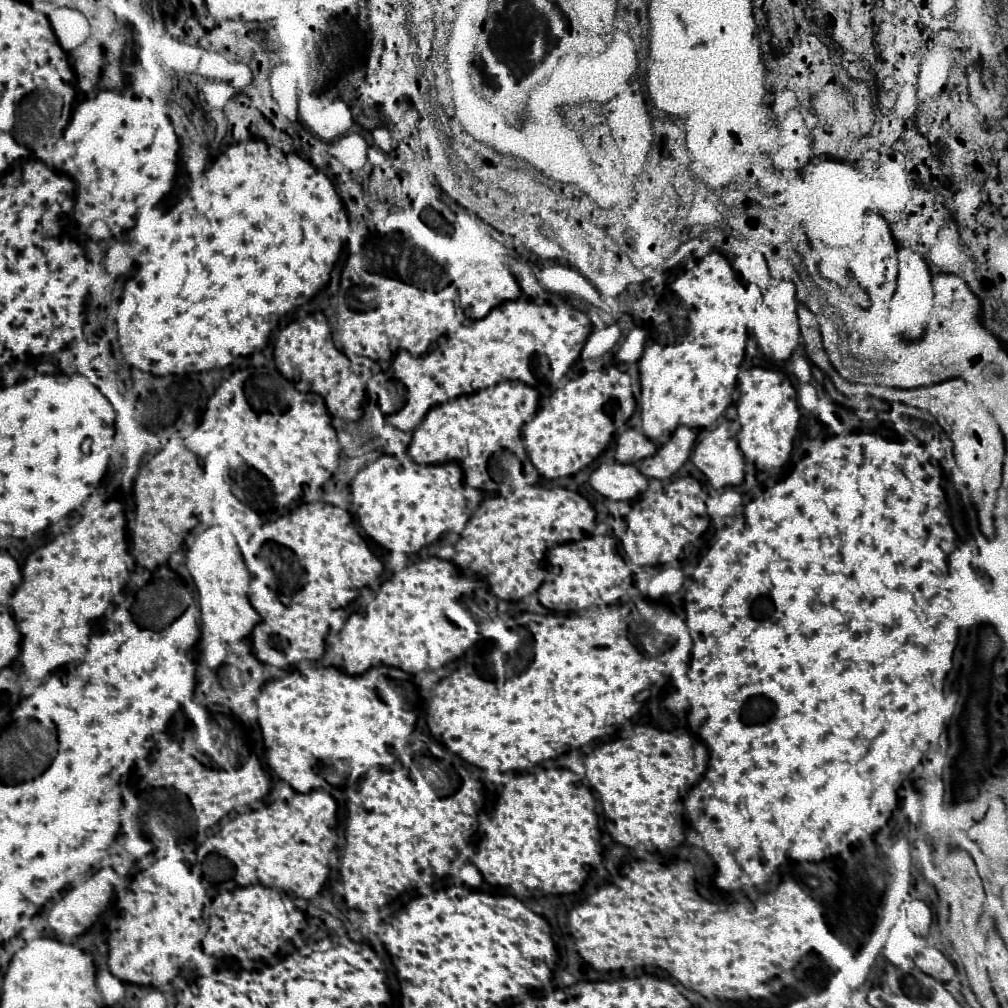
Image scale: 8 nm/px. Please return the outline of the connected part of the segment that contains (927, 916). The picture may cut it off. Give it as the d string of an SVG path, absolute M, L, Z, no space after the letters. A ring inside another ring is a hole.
M911 900L907 906L907 924L915 934L927 934L931 926L931 908L921 900Z

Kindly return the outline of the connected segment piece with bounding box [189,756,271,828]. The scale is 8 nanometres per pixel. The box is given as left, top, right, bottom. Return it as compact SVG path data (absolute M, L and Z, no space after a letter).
M251 756L245 764L237 766L237 768L215 768L211 766L211 772L203 772L203 784L199 784L191 796L189 796L189 802L195 810L195 816L197 816L197 822L203 824L203 828L207 828L207 824L215 824L219 822L223 816L227 816L233 808L237 806L245 806L257 798L261 798L263 794L267 794L267 790L271 788L271 782L269 778L265 776L263 768L261 768L261 762L257 756Z

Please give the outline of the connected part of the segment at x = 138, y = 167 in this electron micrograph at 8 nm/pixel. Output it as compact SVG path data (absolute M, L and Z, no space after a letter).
M103 90L95 98L85 100L77 106L71 122L55 144L51 166L63 170L77 184L77 198L73 208L73 218L77 224L75 236L79 240L107 240L113 238L113 228L133 228L139 210L151 202L163 198L169 190L175 174L177 158L177 136L167 114L153 102L143 98L133 98L119 94L115 90Z

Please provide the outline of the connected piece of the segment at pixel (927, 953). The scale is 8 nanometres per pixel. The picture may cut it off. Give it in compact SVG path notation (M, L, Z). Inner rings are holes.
M927 946L921 954L915 956L915 966L941 982L951 982L955 978L953 964L933 946Z

